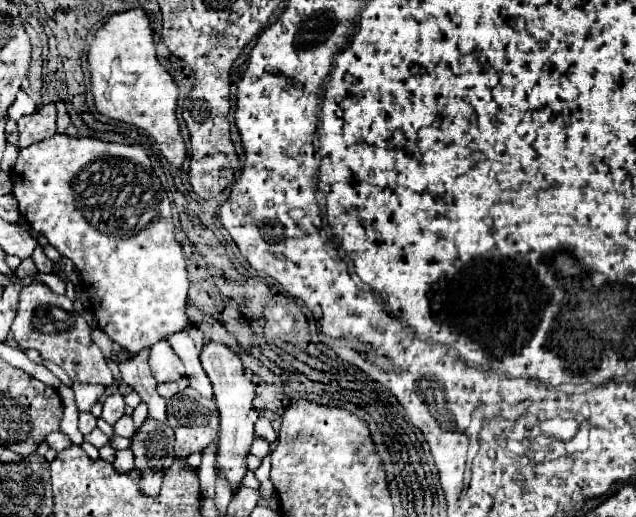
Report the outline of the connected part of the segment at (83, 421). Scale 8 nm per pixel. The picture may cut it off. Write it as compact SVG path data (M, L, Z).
M81 412L79 414L79 430L81 430L81 434L89 434L93 428L97 428L97 418L91 412Z

